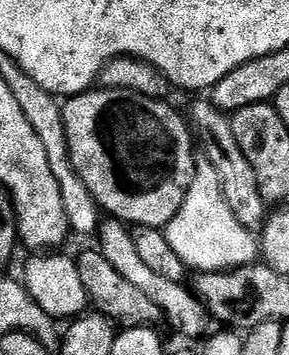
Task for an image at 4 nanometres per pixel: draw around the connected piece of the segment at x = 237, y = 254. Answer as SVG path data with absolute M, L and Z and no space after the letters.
M205 158L195 163L184 206L180 206L176 218L172 218L164 231L172 250L176 250L187 269L195 273L228 272L231 268L253 264L260 256L260 244L255 233L244 230L244 226L236 222L236 214L232 214L232 210L228 210L228 202L224 202L220 174L216 174L216 166Z

